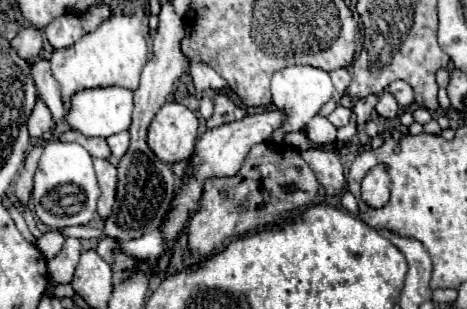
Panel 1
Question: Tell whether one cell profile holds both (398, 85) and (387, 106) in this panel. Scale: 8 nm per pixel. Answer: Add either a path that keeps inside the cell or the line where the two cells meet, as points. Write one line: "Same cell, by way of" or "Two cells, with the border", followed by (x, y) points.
Two cells, with the border (386, 91), (394, 95), (394, 98), (396, 98), (396, 100), (398, 101), (399, 109), (401, 111)

